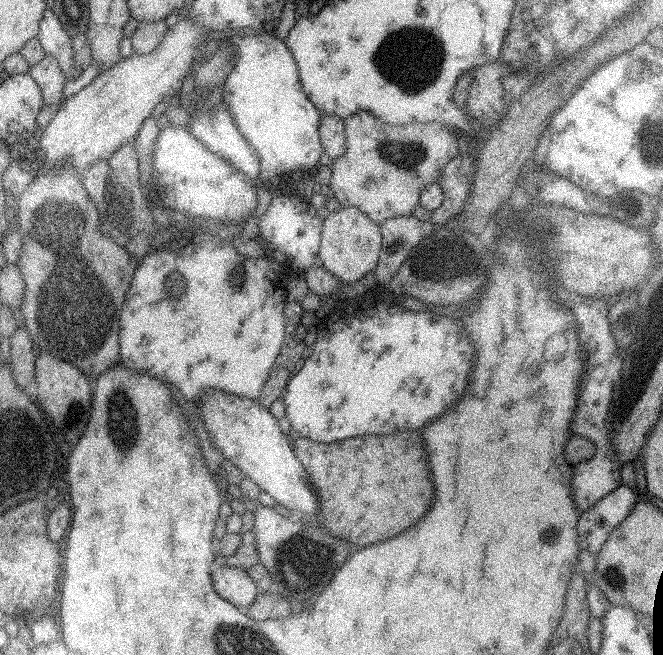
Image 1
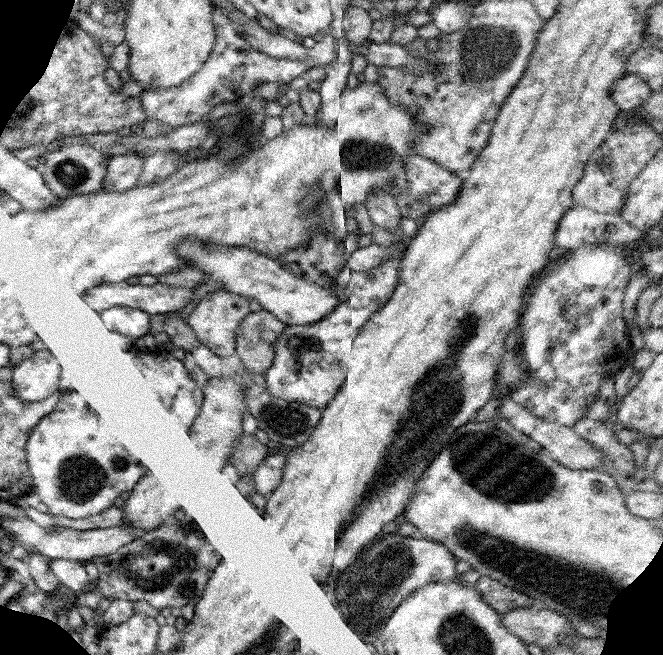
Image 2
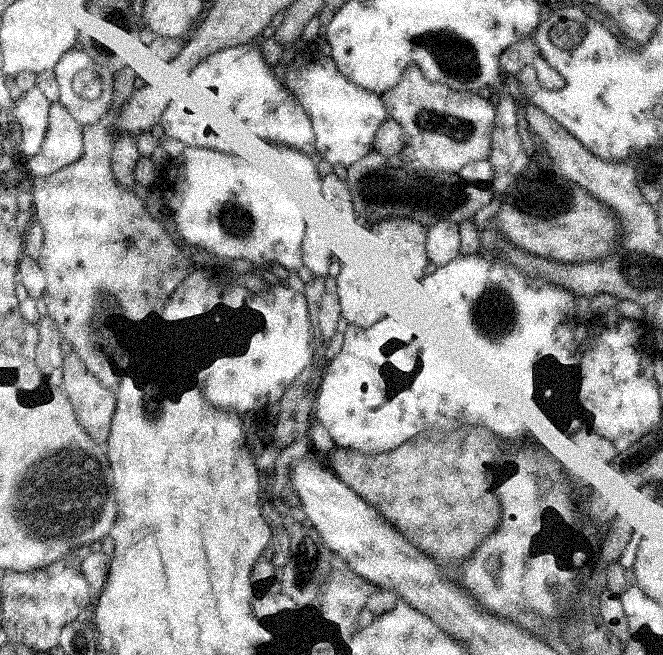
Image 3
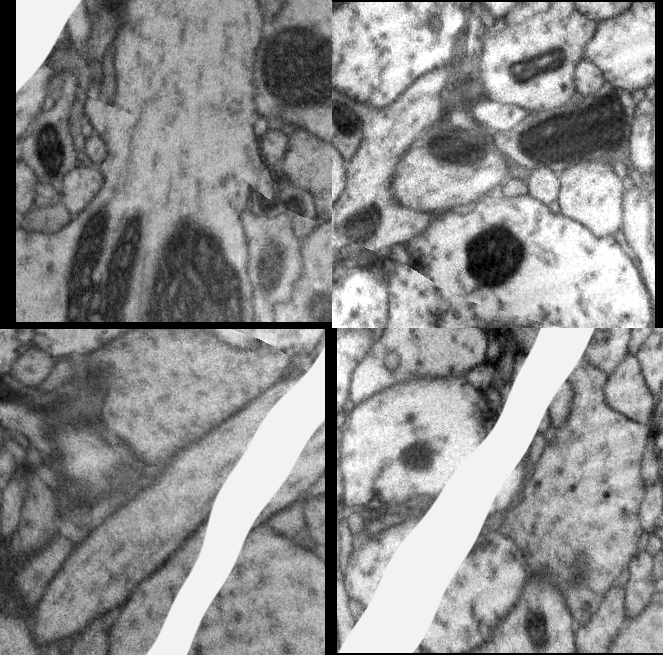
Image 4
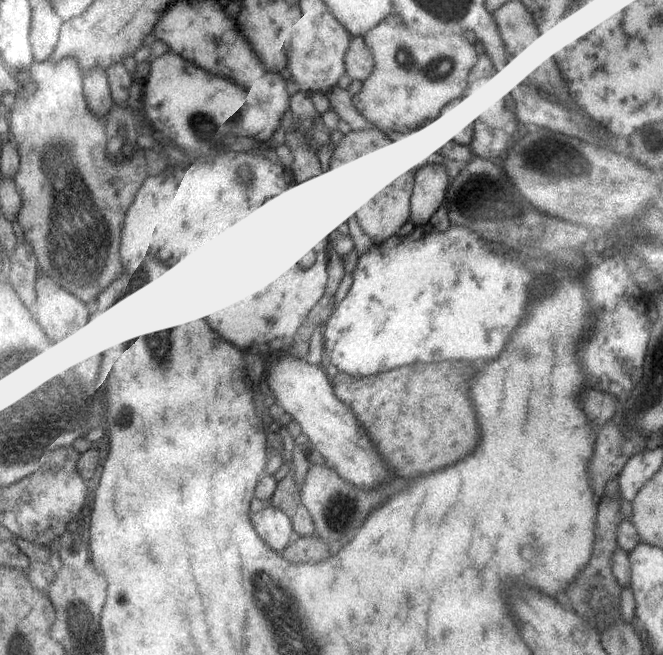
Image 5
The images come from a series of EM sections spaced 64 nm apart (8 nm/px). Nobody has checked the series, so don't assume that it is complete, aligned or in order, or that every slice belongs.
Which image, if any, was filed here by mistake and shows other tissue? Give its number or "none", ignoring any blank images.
2

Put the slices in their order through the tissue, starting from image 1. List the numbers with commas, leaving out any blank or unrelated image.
1, 5, 3, 4

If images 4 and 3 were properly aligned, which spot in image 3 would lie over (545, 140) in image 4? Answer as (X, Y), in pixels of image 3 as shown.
(442, 198)

